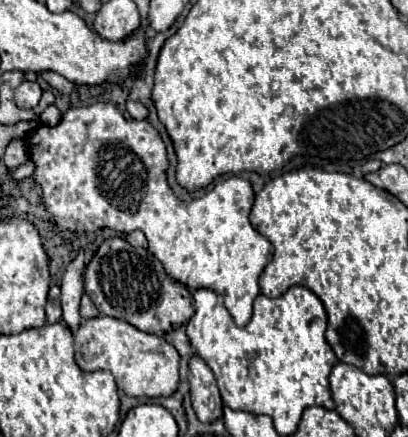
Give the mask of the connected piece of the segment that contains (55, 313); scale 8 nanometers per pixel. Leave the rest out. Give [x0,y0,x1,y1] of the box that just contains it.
[46,286,62,324]

